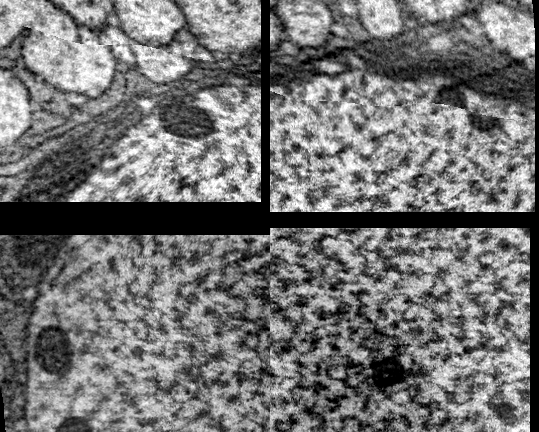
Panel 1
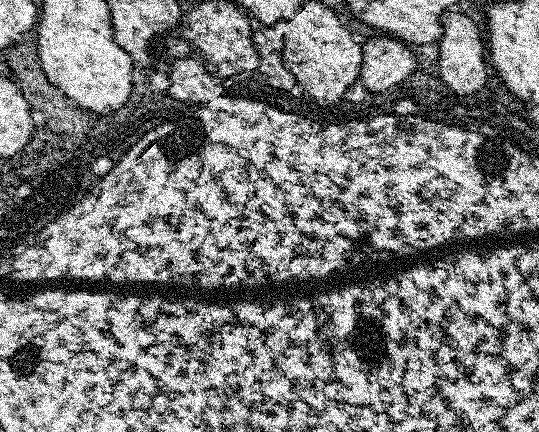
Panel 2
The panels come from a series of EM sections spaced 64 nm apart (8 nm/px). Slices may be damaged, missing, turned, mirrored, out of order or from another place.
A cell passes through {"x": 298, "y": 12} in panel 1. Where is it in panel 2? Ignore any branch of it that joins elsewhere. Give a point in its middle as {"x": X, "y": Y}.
{"x": 385, "y": 66}

